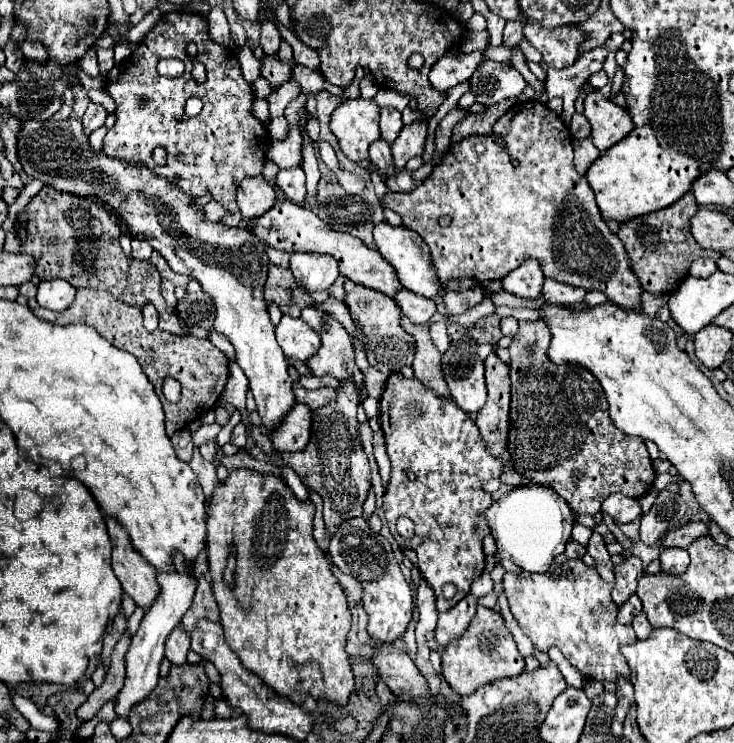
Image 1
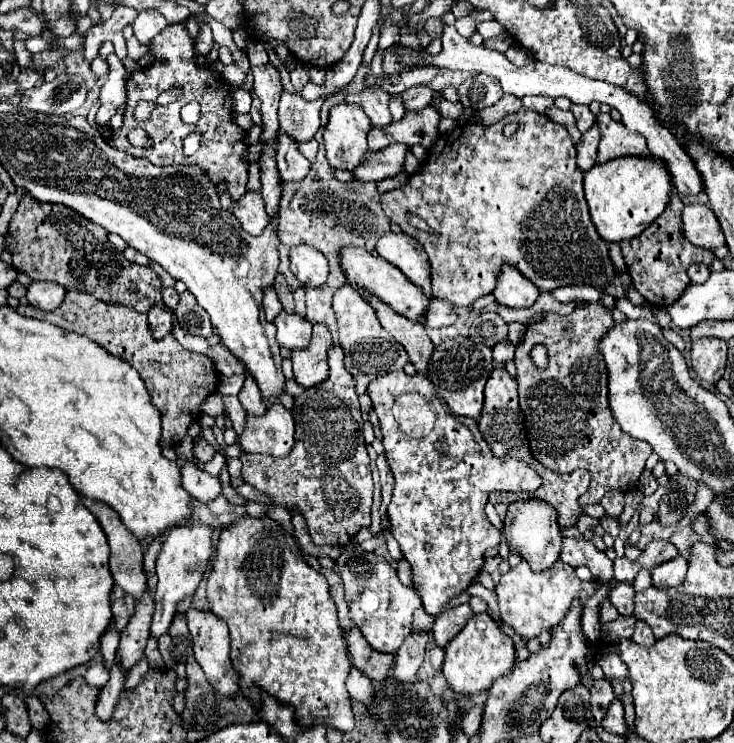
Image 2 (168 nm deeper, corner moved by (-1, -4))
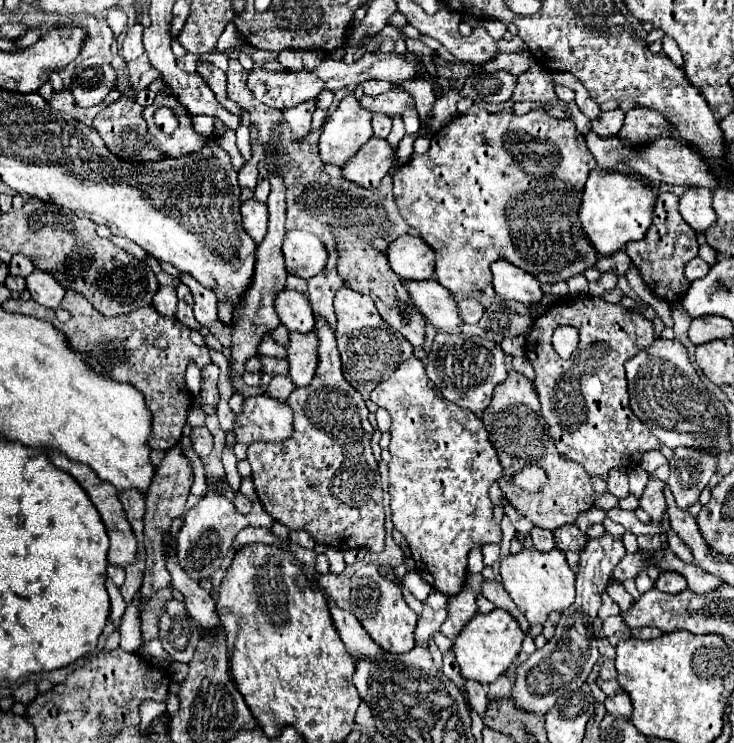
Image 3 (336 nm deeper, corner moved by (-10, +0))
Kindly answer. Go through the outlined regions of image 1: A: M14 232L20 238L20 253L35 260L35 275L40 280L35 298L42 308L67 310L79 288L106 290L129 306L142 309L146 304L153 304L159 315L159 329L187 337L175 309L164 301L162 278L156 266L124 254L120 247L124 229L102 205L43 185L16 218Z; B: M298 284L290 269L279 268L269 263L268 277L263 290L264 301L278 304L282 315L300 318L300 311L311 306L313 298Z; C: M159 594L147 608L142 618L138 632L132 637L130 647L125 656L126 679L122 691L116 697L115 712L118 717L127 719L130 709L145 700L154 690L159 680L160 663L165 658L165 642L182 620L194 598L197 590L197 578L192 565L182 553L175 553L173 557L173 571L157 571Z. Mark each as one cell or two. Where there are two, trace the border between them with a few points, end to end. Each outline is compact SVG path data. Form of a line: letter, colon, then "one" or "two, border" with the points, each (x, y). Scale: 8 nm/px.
A: two, border (40, 281), (42, 279), (61, 278), (65, 279), (76, 289)
B: one
C: one

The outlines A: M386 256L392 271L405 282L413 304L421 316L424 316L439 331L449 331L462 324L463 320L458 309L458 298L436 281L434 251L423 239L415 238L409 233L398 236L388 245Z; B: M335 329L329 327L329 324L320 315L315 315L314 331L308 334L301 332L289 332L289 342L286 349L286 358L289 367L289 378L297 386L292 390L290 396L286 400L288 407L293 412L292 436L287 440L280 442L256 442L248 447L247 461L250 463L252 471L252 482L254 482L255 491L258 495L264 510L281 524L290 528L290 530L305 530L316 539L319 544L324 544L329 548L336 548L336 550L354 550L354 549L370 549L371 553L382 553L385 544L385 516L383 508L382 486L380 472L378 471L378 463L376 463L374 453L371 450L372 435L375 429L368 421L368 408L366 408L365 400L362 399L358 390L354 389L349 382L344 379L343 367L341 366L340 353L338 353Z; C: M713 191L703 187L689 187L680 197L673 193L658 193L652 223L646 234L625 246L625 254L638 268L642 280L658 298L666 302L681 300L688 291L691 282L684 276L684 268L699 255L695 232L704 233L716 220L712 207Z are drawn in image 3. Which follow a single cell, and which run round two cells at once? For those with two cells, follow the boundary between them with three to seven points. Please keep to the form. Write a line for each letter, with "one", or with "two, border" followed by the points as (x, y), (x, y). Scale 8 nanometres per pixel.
A: two, border (434, 279), (414, 279), (405, 282)
B: two, border (312, 331), (318, 338), (315, 371), (308, 383), (297, 387)
C: two, border (679, 197), (677, 211), (695, 231)

